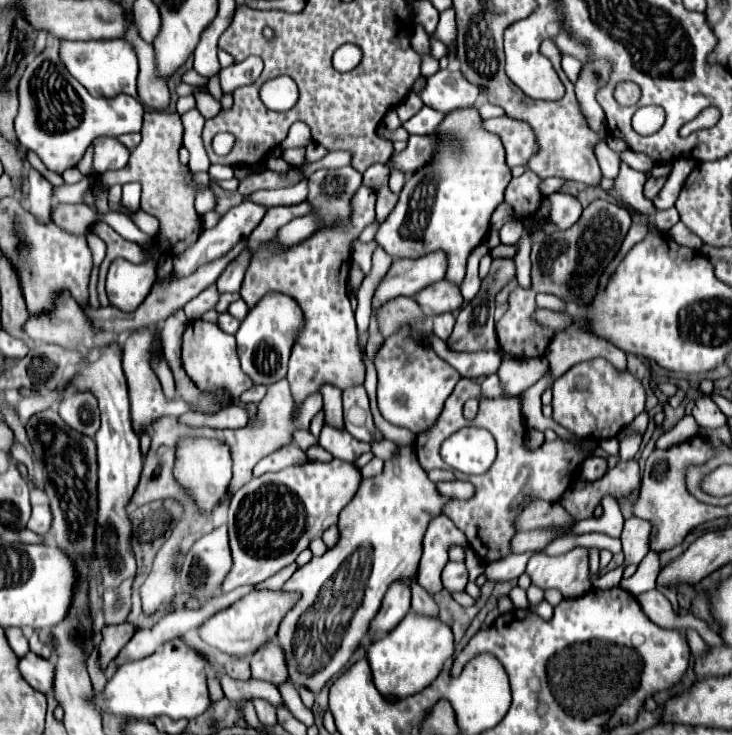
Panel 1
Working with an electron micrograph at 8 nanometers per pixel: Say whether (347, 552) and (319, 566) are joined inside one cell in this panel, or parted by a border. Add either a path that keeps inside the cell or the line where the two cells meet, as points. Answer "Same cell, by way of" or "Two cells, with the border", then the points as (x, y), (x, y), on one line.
Same cell, by way of (333, 560)

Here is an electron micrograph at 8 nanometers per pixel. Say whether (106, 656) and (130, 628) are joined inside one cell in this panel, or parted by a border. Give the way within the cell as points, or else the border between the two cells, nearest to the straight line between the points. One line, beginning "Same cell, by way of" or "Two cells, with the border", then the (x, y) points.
Same cell, by way of (118, 640)

